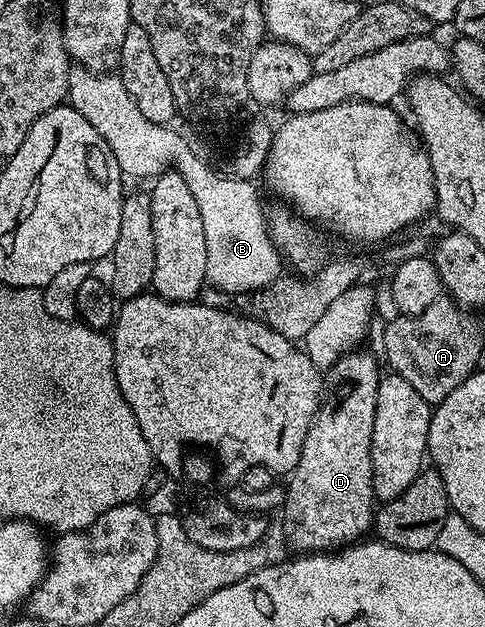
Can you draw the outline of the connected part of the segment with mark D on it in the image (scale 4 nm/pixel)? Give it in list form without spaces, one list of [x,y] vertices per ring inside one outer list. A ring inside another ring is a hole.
[[[365,349],[343,355],[326,375],[326,398],[322,410],[312,420],[298,457],[298,465],[287,476],[284,515],[284,539],[296,553],[328,553],[363,540],[374,527],[374,500],[372,488],[372,434],[374,413],[378,405],[378,385],[382,370],[376,359]]]

